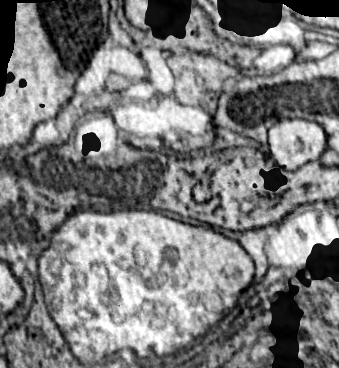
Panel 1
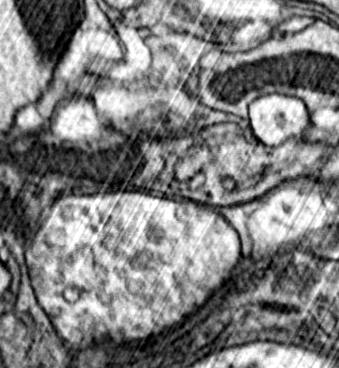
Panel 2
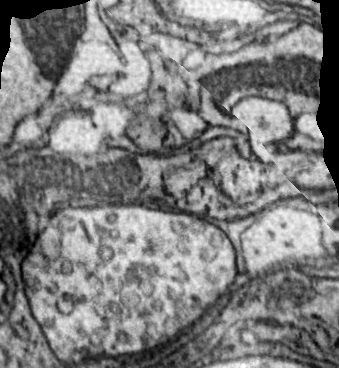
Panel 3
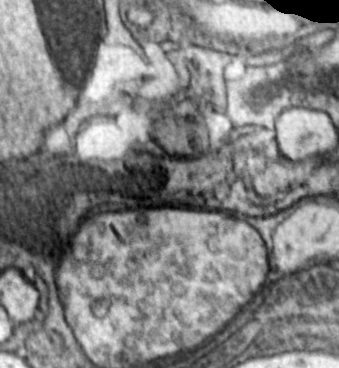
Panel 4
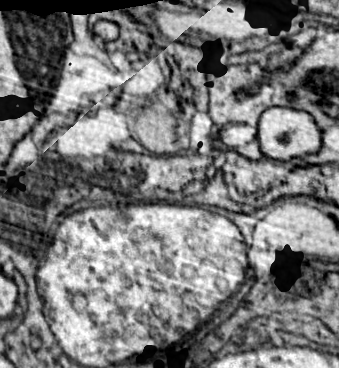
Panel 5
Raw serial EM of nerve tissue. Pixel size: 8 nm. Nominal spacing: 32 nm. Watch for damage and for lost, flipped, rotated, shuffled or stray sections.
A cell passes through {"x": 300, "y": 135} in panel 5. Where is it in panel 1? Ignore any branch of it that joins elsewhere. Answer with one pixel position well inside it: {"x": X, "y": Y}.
{"x": 293, "y": 143}

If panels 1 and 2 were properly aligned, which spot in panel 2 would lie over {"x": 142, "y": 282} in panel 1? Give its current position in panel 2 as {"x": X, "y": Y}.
{"x": 128, "y": 262}

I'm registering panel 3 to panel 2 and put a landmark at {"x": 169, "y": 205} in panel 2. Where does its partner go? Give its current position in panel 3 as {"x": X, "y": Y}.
{"x": 165, "y": 218}

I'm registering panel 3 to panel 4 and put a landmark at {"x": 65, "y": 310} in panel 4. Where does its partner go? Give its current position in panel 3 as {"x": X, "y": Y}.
{"x": 31, "y": 304}

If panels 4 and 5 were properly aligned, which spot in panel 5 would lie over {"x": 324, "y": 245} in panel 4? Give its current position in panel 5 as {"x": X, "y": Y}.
{"x": 303, "y": 242}

